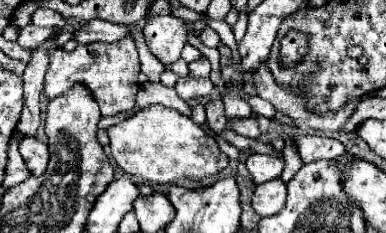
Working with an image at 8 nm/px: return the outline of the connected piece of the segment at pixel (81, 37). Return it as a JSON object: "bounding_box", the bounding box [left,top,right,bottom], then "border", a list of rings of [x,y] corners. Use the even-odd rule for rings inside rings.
{"bounding_box":[72,20,128,44],"border":[[[90,20],[84,28],[74,30],[72,38],[78,44],[90,44],[90,42],[116,42],[128,34],[128,28],[122,24],[112,24],[106,20]]]}

